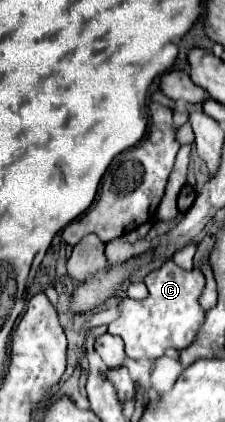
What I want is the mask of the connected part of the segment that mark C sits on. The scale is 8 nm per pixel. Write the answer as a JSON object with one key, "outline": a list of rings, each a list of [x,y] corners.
{"outline":[[[166,261],[160,269],[154,269],[146,275],[146,287],[150,295],[144,301],[132,301],[124,297],[118,303],[120,315],[108,325],[110,335],[122,337],[126,345],[126,355],[130,359],[158,359],[166,349],[186,349],[204,321],[204,309],[198,303],[198,297],[204,289],[204,275],[198,269],[186,271],[174,261]]]}

